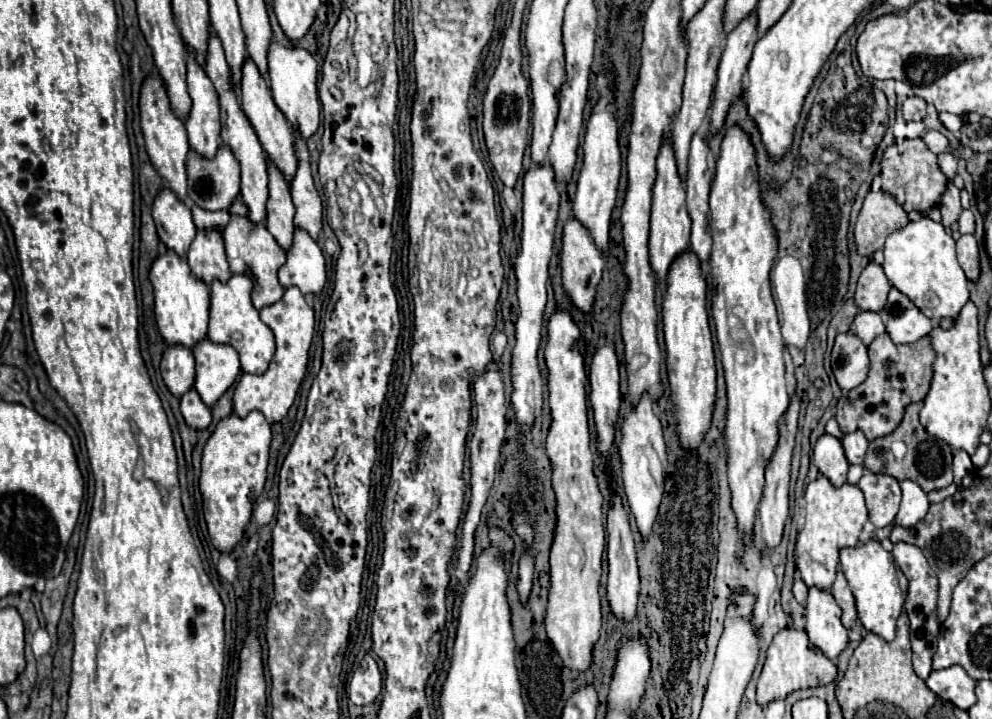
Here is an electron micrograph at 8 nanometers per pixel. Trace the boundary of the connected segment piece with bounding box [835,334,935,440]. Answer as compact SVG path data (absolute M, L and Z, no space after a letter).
M889 334L877 336L869 346L869 376L857 388L845 392L837 402L837 422L843 434L861 430L867 440L875 440L879 436L891 434L905 412L905 406L911 402L921 402L931 386L931 364L935 360L935 352L929 344L929 338L921 338L913 344L897 346L891 342Z

